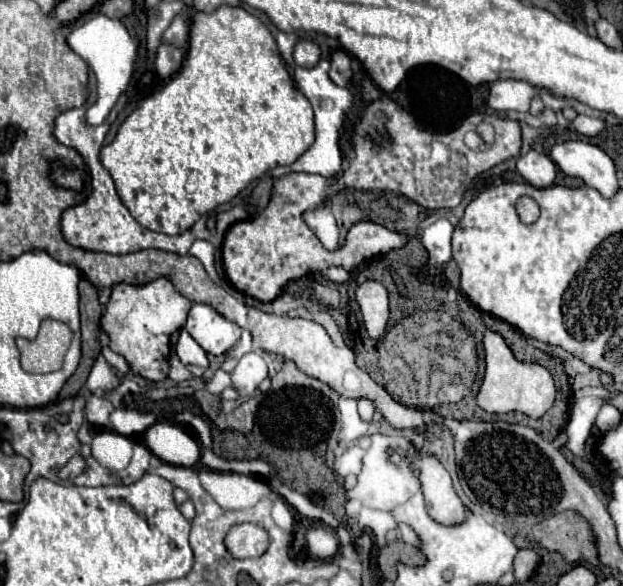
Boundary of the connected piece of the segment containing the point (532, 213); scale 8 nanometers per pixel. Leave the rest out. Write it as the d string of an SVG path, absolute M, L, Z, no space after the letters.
M523 196L523 198L519 198L517 214L519 214L519 218L521 218L523 222L531 224L531 222L535 222L535 220L539 218L539 206L537 206L537 202L535 202L533 198Z

